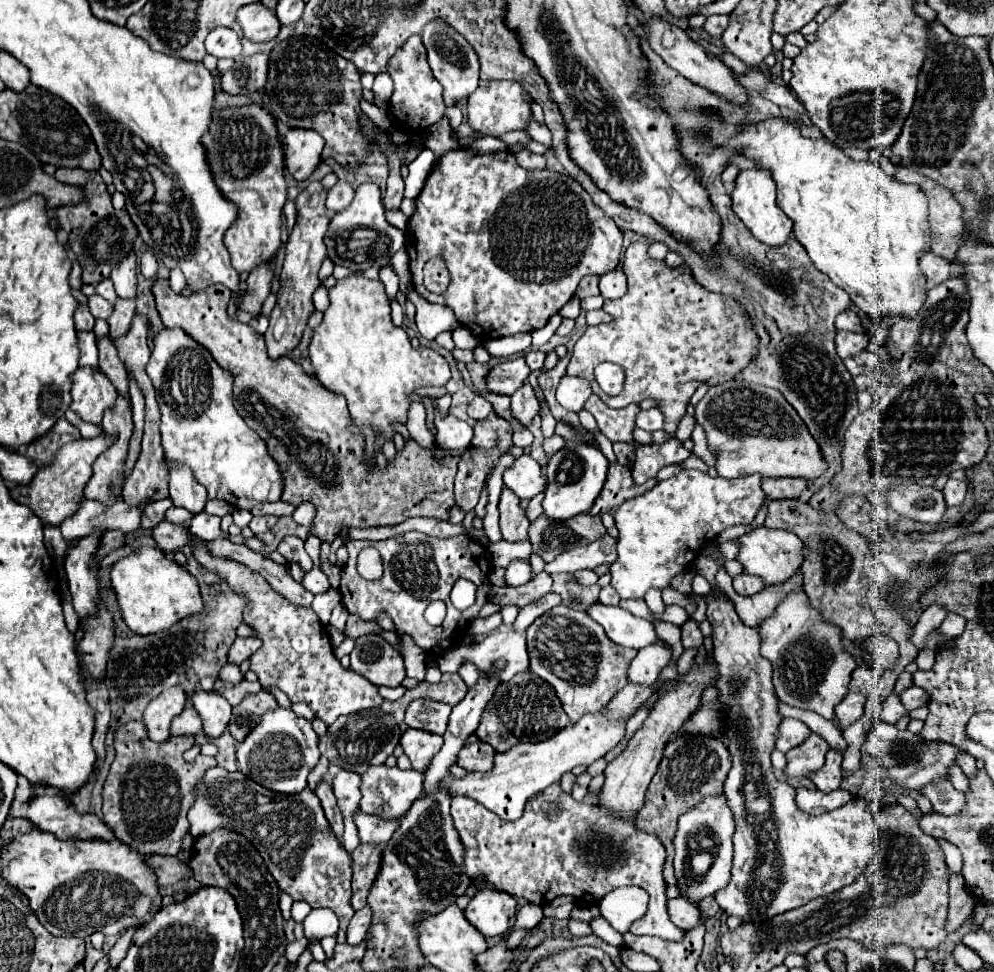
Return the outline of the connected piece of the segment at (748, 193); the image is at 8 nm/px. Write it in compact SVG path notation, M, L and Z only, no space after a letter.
M751 168L751 170L739 172L739 176L735 180L735 192L731 194L733 212L741 218L741 222L751 230L751 234L757 240L771 244L773 248L787 244L787 240L793 236L791 220L775 204L775 192L777 192L777 186L775 186L771 174L761 168Z

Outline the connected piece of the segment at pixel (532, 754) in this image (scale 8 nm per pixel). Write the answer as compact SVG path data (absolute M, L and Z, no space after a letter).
M605 710L585 714L583 720L565 726L555 736L543 740L543 742L519 742L513 748L509 748L503 754L495 756L495 768L485 774L467 774L465 778L451 778L447 780L447 788L451 788L451 794L467 794L479 804L483 804L487 810L497 814L501 820L517 820L523 814L525 802L551 786L553 782L559 782L565 772L571 772L575 766L589 766L597 758L603 758L611 748L615 748L625 738L625 726L629 718L617 718L611 720Z

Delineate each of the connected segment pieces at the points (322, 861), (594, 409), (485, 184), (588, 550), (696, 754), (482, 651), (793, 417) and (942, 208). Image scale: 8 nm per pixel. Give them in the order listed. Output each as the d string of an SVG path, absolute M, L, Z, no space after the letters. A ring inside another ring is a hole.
M209 768L205 772L205 776L201 778L201 782L195 788L195 804L191 806L191 810L187 812L189 824L191 824L191 834L195 838L209 834L217 828L225 828L231 832L239 832L245 838L249 838L253 844L259 842L259 854L265 860L269 872L273 874L277 886L289 894L293 900L305 900L311 908L331 908L337 918L339 918L339 934L335 936L339 944L345 944L345 930L347 924L353 916L353 908L349 904L351 898L351 870L349 870L349 852L339 844L339 840L335 840L327 818L323 816L323 808L319 804L319 798L305 788L299 796L287 796L287 794L277 794L271 792L267 788L263 788L261 784L249 780L247 776L243 776L243 772L227 772L225 768Z
M591 394L591 398L585 402L585 408L595 416L599 422L599 430L611 440L611 442L633 442L633 430L635 430L635 414L639 414L637 404L629 404L625 408L609 408L597 394Z
M463 148L459 150L451 150L447 152L439 164L431 170L419 198L417 198L417 210L415 214L409 218L409 226L407 226L407 254L409 254L409 270L411 270L411 276L413 276L413 282L415 282L415 288L421 296L425 296L425 300L429 302L435 302L435 304L443 304L443 306L449 306L455 310L457 318L467 326L471 328L471 332L479 338L501 338L501 336L511 336L511 334L517 334L517 332L533 332L541 326L547 324L547 320L557 314L575 294L579 282L589 276L589 274L605 274L605 272L611 272L617 268L619 264L619 252L621 252L621 246L623 246L623 234L621 230L613 224L613 220L609 216L603 216L603 212L599 212L599 206L593 204L591 196L585 192L583 186L579 186L575 180L571 180L571 176L565 176L565 174L559 174L559 172L553 172L553 170L525 170L521 168L515 158L511 156L511 152L497 152L497 154L483 154L483 156L477 156L473 152L467 152ZM429 258L443 258L449 272L451 272L451 284L447 288L445 294L431 294L429 290L425 292L425 286L423 286L423 266Z
M603 536L603 540L597 540L595 544L589 544L585 548L573 548L563 554L559 554L553 562L545 564L545 572L559 574L559 572L577 572L583 568L597 568L599 564L611 564L617 558L615 550L615 538Z
M679 738L671 740L661 758L661 766L657 768L657 774L653 776L649 790L647 790L647 802L643 810L639 812L635 826L643 832L655 834L661 844L665 846L667 858L663 866L665 884L673 886L673 844L671 836L675 834L675 824L681 814L685 814L689 808L695 808L699 802L703 802L709 796L723 794L723 784L727 780L727 772L731 770L731 754L727 746L721 740L715 738Z
M493 632L489 634L485 640L481 642L473 642L473 644L459 644L455 648L449 648L445 654L442 654L437 659L437 666L442 673L456 673L461 664L465 662L471 662L477 666L477 670L481 674L493 674L497 670L499 674L499 680L501 682L507 682L511 680L515 674L519 672L525 672L529 668L529 656L527 656L527 648L525 648L525 634L519 634L519 632ZM499 660L505 660L505 666L497 670L497 662Z
M733 378L711 386L695 406L695 412L695 420L707 432L709 448L715 448L719 454L717 472L723 478L759 474L761 478L815 480L829 468L805 422L779 390Z
M897 164L895 166L895 178L899 182L913 182L917 186L921 186L921 190L925 192L927 200L929 200L929 224L931 224L931 252L947 258L947 260L953 260L955 258L955 252L961 244L961 236L965 232L965 220L963 220L963 208L961 204L955 200L955 196L951 194L951 190L943 188L941 184L933 182L931 178L923 176L923 174L917 174L913 172L911 168L903 166L903 164Z

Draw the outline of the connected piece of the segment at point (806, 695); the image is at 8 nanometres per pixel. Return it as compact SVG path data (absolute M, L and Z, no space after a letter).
M793 590L777 606L775 614L763 620L759 632L763 640L763 656L773 664L773 686L777 698L789 706L813 710L831 720L833 708L847 694L851 672L857 666L851 654L843 648L839 628L823 624L819 612L811 608L805 592Z

